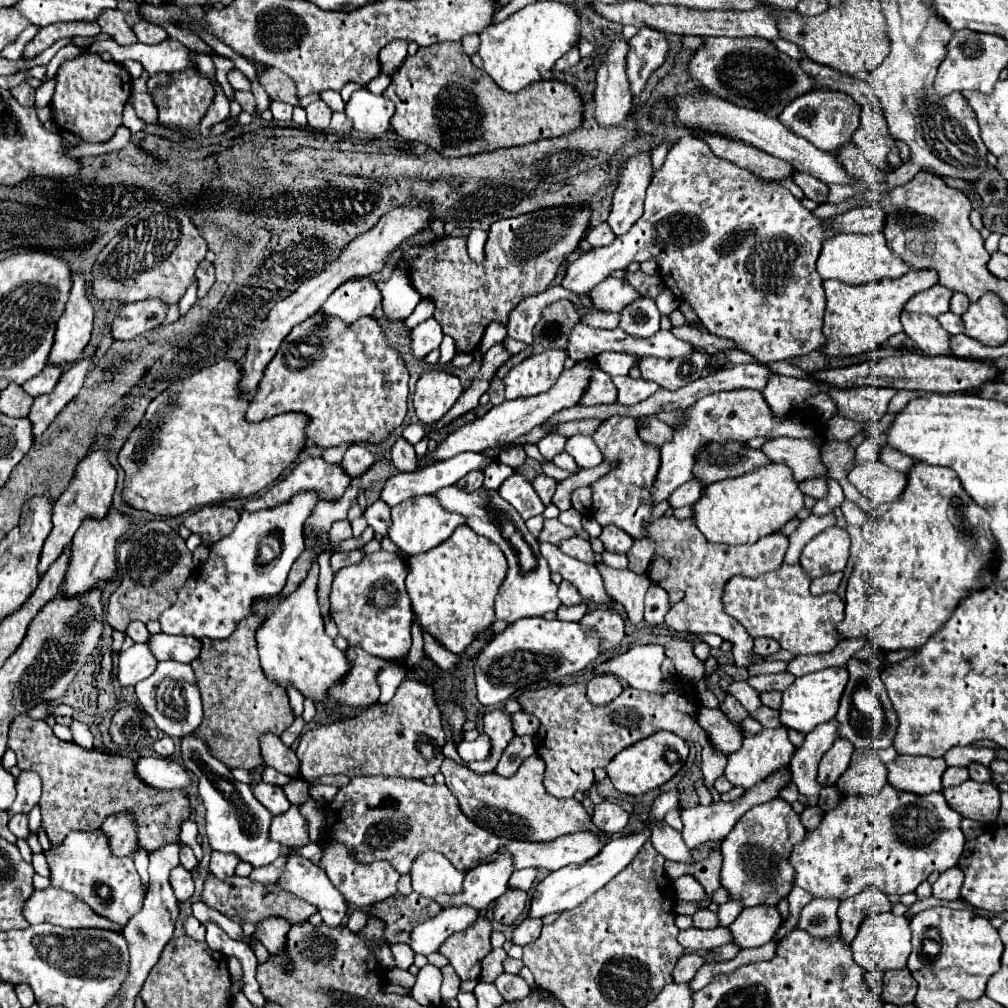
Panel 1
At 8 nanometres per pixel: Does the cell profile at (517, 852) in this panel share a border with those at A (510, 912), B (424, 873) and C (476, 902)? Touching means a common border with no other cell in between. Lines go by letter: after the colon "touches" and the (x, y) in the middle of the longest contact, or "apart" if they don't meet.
A: apart
B: apart
C: touches (497, 858)

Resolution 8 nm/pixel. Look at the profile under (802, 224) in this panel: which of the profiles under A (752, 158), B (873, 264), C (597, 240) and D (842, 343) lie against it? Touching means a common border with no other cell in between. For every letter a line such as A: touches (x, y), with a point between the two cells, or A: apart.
A: touches (734, 163)
B: touches (819, 256)
C: touches (604, 245)
D: touches (823, 314)

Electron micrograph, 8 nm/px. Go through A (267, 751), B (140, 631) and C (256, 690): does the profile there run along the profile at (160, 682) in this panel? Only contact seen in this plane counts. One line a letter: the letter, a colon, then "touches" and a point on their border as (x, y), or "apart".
A: apart
B: apart
C: touches (200, 696)

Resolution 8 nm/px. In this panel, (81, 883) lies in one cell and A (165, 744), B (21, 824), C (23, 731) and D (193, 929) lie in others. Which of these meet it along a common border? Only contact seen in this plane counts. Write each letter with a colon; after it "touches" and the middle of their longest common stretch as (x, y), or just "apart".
A: apart
B: apart
C: touches (75, 831)
D: apart

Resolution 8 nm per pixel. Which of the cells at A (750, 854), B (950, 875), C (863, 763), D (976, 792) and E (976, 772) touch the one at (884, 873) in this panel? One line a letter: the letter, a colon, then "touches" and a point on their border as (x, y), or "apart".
A: touches (790, 855)
B: touches (949, 869)
C: touches (866, 795)
D: touches (949, 806)
E: apart

